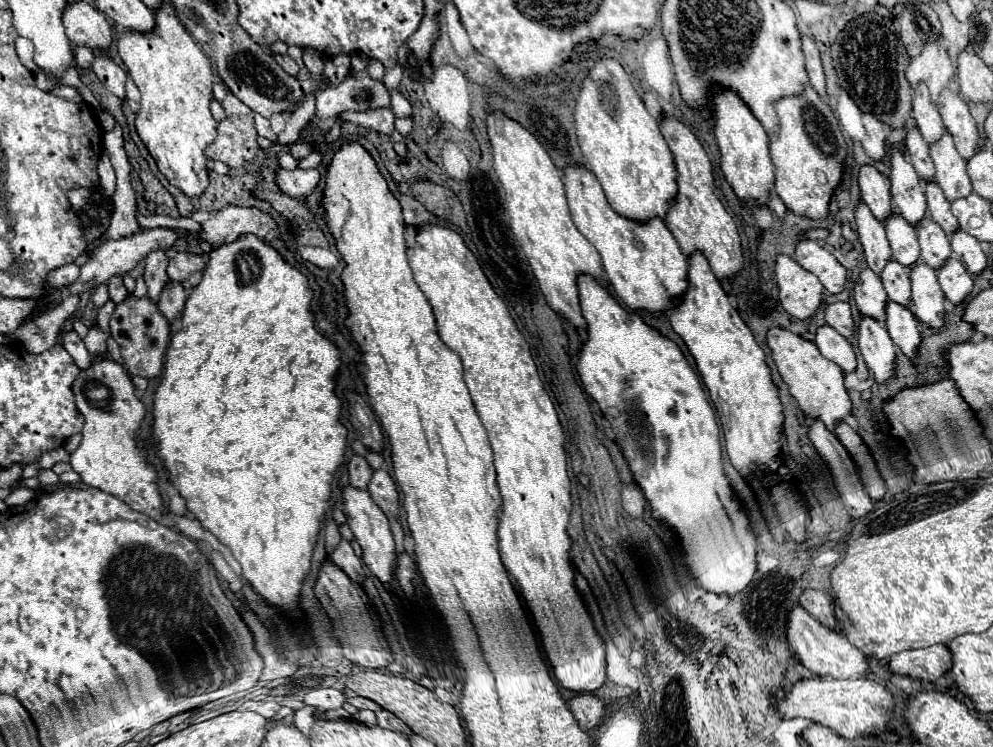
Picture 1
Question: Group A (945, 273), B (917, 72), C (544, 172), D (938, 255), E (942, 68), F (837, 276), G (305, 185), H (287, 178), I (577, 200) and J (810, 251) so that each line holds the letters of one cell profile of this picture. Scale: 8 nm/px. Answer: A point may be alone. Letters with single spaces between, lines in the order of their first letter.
A
B E
C
D
F J
G H
I

